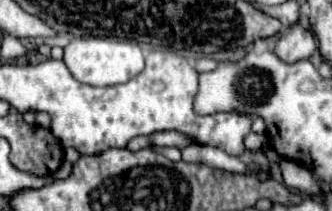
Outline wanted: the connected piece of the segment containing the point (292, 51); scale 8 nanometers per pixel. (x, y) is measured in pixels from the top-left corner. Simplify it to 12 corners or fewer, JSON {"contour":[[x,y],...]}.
{"contour":[[302,25],[278,41],[276,55],[286,63],[310,59],[314,33]]}

